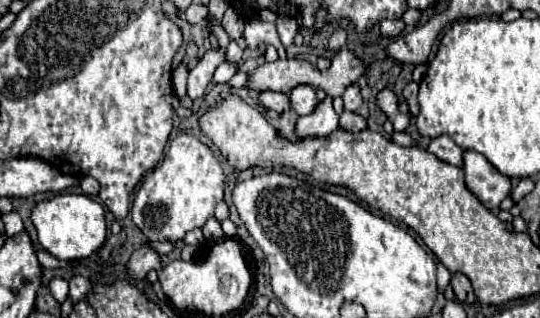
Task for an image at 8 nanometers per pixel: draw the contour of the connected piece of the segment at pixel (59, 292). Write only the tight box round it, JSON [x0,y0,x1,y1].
[48,278,68,302]

